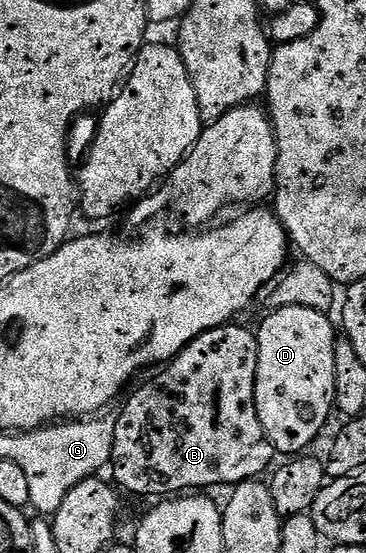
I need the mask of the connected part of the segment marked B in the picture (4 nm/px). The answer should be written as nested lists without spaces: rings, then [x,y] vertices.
[[[229,323],[220,325],[217,329],[206,331],[198,335],[182,352],[172,358],[159,370],[160,373],[153,381],[148,381],[128,402],[124,405],[120,417],[115,418],[114,447],[112,448],[112,459],[110,462],[110,473],[113,473],[115,484],[125,494],[137,493],[140,497],[156,497],[152,499],[164,499],[169,495],[180,495],[185,491],[208,491],[211,485],[228,485],[235,487],[241,481],[250,481],[259,478],[260,473],[269,472],[268,464],[274,458],[274,450],[268,441],[267,435],[262,431],[262,423],[258,419],[256,410],[256,372],[258,371],[258,343],[256,333],[253,330],[243,329],[240,323]]]

